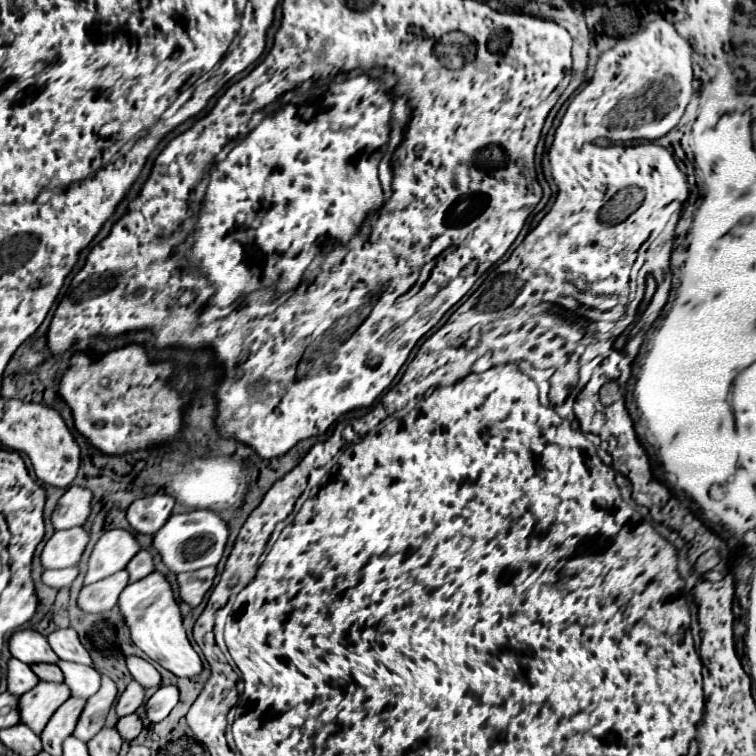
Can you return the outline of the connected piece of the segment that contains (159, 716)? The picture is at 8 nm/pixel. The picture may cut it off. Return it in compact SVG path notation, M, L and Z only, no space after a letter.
M160 686L146 702L146 716L150 722L164 720L170 710L178 704L178 688L176 686Z

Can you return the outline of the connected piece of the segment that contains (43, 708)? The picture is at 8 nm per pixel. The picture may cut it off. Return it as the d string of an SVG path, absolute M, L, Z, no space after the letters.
M38 682L32 690L20 696L18 710L20 710L20 722L32 728L32 732L40 734L50 720L50 716L56 712L56 708L70 698L70 690L66 684L54 684L54 682Z

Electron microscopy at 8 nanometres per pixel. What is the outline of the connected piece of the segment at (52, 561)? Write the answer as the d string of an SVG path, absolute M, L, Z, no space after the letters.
M84 528L56 530L46 542L40 562L44 568L68 568L76 566L88 544L88 532Z

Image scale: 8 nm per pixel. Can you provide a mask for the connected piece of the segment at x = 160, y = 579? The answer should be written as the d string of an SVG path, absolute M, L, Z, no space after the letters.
M153 571L152 574L144 576L142 580L128 584L128 588L124 588L124 592L120 594L118 606L130 628L132 642L150 660L158 662L162 668L166 668L174 676L190 678L190 676L200 674L200 670L202 670L200 656L194 652L194 648L190 646L190 642L186 638L178 602L174 600L168 580L160 572Z

